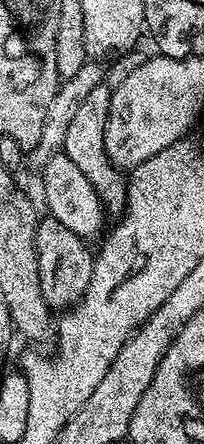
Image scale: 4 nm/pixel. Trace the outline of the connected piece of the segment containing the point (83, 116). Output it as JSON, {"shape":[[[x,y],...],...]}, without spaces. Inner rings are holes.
{"shape":[[[103,84],[92,88],[80,104],[80,109],[72,119],[72,125],[68,127],[68,136],[64,153],[71,158],[74,165],[78,165],[80,171],[91,182],[92,188],[98,193],[99,200],[109,213],[115,216],[121,215],[126,208],[126,190],[128,187],[127,179],[123,171],[110,163],[110,158],[106,155],[104,148],[104,132],[106,131],[106,121],[110,115],[110,91],[109,85]]]}

